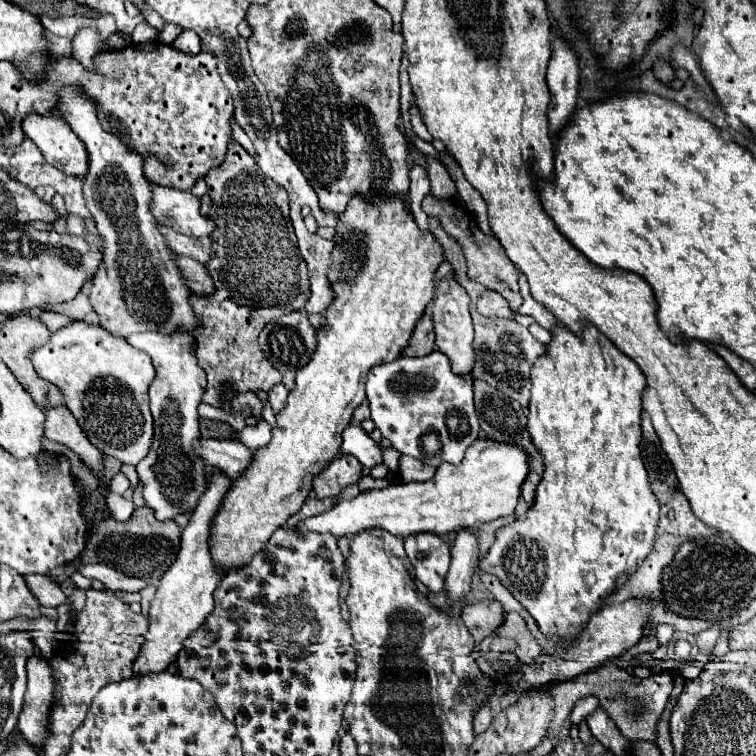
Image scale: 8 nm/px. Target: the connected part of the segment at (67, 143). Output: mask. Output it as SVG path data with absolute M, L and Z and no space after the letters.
M27 114L21 122L25 136L39 146L43 158L71 176L87 174L87 150L59 116Z

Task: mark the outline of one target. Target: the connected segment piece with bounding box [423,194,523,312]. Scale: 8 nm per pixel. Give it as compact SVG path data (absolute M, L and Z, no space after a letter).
M427 194L425 200L423 200L423 212L427 212L427 216L431 218L437 218L441 228L451 236L455 238L459 244L461 244L461 250L465 254L465 262L467 262L467 276L485 286L487 290L495 290L497 294L501 294L513 312L517 312L517 308L523 304L523 298L519 294L519 272L515 270L515 266L509 262L509 258L505 256L503 248L499 246L497 238L493 236L487 236L479 230L475 218L471 218L471 212L463 206L463 204L457 204L455 200L445 200L445 198L435 198L433 194Z

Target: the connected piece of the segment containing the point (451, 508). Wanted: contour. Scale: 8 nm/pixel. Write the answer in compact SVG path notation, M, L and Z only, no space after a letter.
M477 440L475 444L471 444L465 450L465 458L461 464L453 466L453 464L443 462L429 482L391 484L381 490L361 492L359 496L355 496L351 500L339 500L331 510L319 514L319 516L301 520L295 526L295 530L301 536L305 536L309 532L317 532L317 534L335 534L335 538L355 536L369 528L385 528L385 530L389 530L389 534L393 534L397 538L409 538L411 534L419 534L419 532L443 536L443 534L455 532L457 528L463 528L463 526L475 526L479 522L491 522L499 516L513 514L513 510L517 506L517 498L519 498L519 488L521 488L527 472L529 472L529 458L523 448L507 446L507 444L499 444L499 442L491 442L491 440Z

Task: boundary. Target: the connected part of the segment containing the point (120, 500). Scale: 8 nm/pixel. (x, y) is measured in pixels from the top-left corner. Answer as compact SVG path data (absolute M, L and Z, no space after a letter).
M113 496L109 503L109 509L115 519L126 521L134 511L134 504L132 500L127 500L121 496Z

